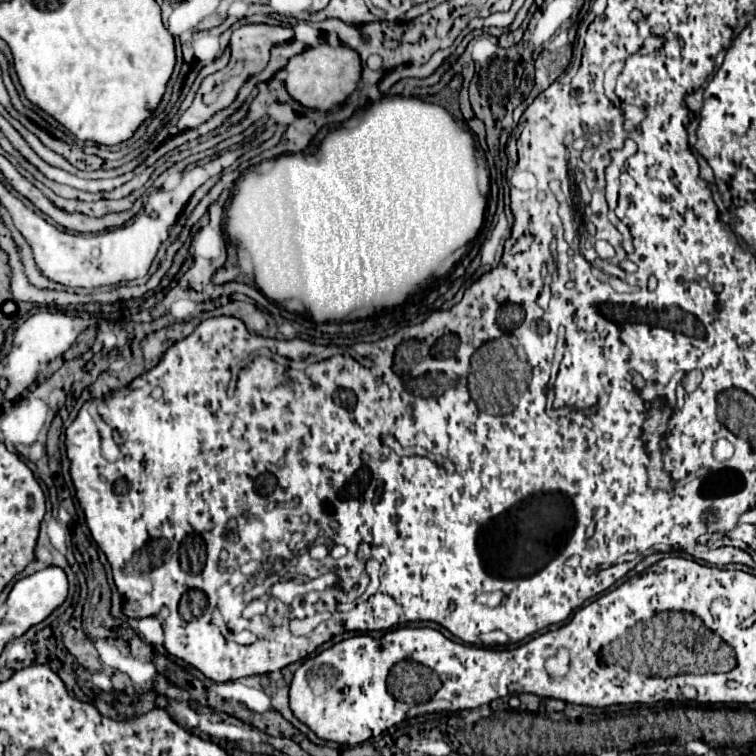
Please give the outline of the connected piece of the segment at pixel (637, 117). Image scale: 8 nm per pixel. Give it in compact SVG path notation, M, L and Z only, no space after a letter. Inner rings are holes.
M628 106L624 110L625 123L624 128L627 131L633 130L644 118L645 114L636 106Z

